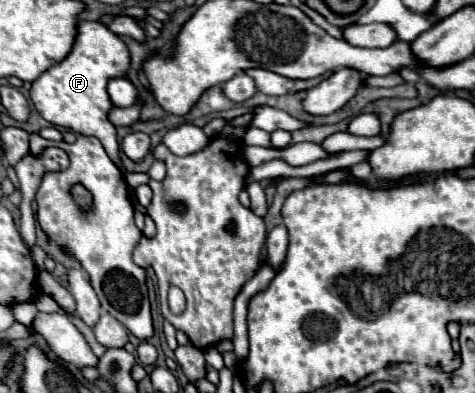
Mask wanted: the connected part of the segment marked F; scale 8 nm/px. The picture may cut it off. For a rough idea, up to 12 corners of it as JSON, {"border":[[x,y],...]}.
{"border":[[78,21],[70,53],[30,89],[54,127],[98,137],[120,163],[106,83],[126,77],[126,43]]}

